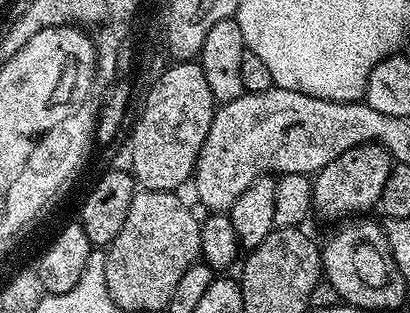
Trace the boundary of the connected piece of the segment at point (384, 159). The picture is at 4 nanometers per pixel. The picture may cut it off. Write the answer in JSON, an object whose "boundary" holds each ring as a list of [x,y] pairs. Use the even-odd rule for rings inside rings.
{"boundary":[[[377,142],[362,143],[361,146],[342,152],[337,159],[322,167],[312,178],[312,208],[315,217],[332,218],[335,214],[360,216],[371,211],[368,209],[379,203],[382,188],[386,188],[386,180],[393,165],[390,151]]]}

